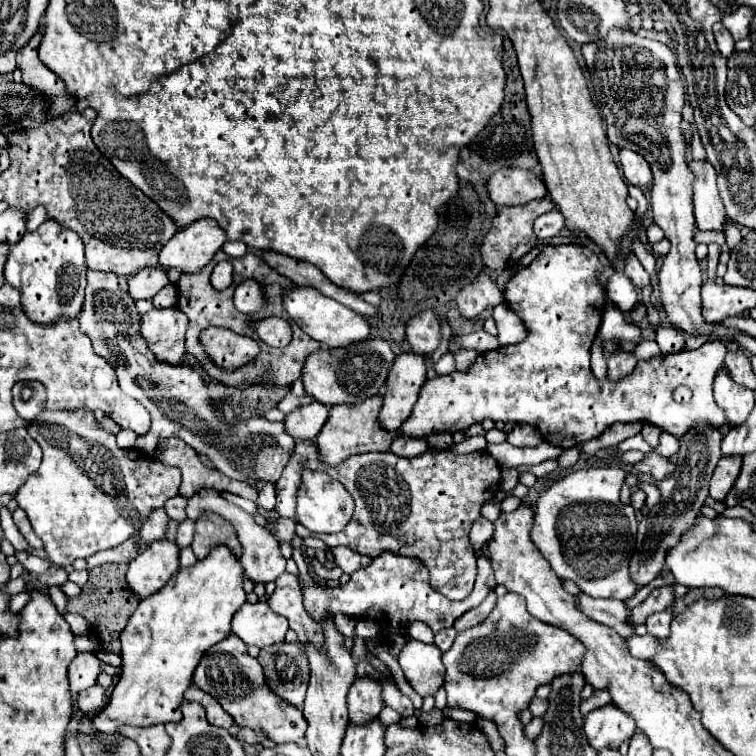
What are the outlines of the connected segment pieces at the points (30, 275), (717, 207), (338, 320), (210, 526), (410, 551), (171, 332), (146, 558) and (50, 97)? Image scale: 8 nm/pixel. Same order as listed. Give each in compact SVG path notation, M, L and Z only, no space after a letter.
M48 218L34 232L26 232L22 240L10 246L4 276L10 286L22 292L22 308L32 322L52 324L60 318L74 318L82 308L86 288L82 240L76 232Z
M690 160L694 172L694 218L700 230L724 230L726 214L718 196L716 172L708 160Z
M292 284L292 288L286 290L282 296L282 304L284 304L284 310L288 312L290 320L296 322L310 338L320 342L324 348L342 348L342 346L348 346L352 342L358 342L358 340L364 340L370 336L370 326L360 314L356 314L354 310L320 294L314 288Z
M202 514L196 522L196 532L194 532L194 542L192 550L198 560L204 560L212 548L216 546L228 546L236 558L242 556L242 546L234 534L234 528L228 524L228 520L222 520L216 514Z
M428 448L424 454L414 458L402 458L392 452L370 452L346 458L338 468L322 468L330 476L348 488L350 496L356 502L354 516L342 532L320 536L330 548L334 546L348 546L354 552L366 556L380 556L382 552L390 550L402 556L420 558L426 568L430 570L430 584L438 592L442 592L450 600L464 600L474 586L476 578L476 554L468 540L470 528L480 516L482 504L498 492L500 468L492 456L486 452L472 452L472 454L454 454L448 450Z
M176 306L162 310L154 308L140 320L142 336L154 356L170 364L182 364L186 356L186 328L188 318Z
M168 540L150 544L146 552L138 554L128 564L126 580L130 590L138 594L140 600L158 592L160 586L164 586L180 570L178 552L180 548Z
M38 32L18 54L18 68L22 72L22 82L36 92L40 92L46 100L46 114L50 118L58 118L64 112L72 110L76 100L66 90L66 84L60 76L50 72L40 60L38 60L38 44L42 40L42 32Z

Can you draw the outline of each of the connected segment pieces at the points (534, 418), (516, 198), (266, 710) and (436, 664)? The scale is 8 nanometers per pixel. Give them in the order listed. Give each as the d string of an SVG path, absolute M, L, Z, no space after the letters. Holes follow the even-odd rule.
M546 246L532 264L518 270L504 288L504 302L520 316L528 330L524 342L478 354L466 374L452 372L426 380L410 418L398 428L398 434L426 438L436 432L466 430L484 418L492 418L494 422L532 424L546 442L572 448L598 438L616 422L642 420L678 440L682 440L690 428L698 428L698 424L728 430L726 414L712 396L714 376L726 356L726 346L720 340L696 350L640 360L636 368L618 382L608 378L598 380L592 374L590 344L598 334L606 304L606 290L598 280L602 272L604 264L588 246ZM680 384L694 390L688 404L678 404L672 398L672 390Z
M502 168L494 172L486 182L486 190L496 206L516 206L546 196L544 182L522 168Z
M234 634L214 644L214 648L210 648L210 652L202 656L194 672L194 684L214 696L238 726L262 732L274 744L300 742L306 734L308 724L302 712L292 704L286 704L286 700L282 700L280 696L274 696L274 692L270 692L262 674L262 666L246 652L246 644Z
M408 640L398 654L398 662L408 684L420 696L432 696L440 686L444 686L442 652L436 644Z

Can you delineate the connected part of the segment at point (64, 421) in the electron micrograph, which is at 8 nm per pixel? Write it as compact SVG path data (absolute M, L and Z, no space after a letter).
M88 408L74 410L42 410L28 422L30 436L40 444L44 456L40 468L26 478L14 500L28 514L28 520L38 536L42 536L48 560L56 566L70 566L78 558L88 558L98 550L114 548L126 542L132 532L148 518L148 514L164 506L172 496L178 496L182 474L138 450L124 450L116 444L116 436L102 430Z

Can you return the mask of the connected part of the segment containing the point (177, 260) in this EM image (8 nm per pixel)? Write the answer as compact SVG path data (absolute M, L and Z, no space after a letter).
M210 218L196 220L194 224L180 228L168 240L168 244L160 252L160 266L162 268L178 268L180 272L196 272L212 260L212 256L222 248L224 242L226 242L226 232L222 232L222 228L218 228L216 220L210 220Z

